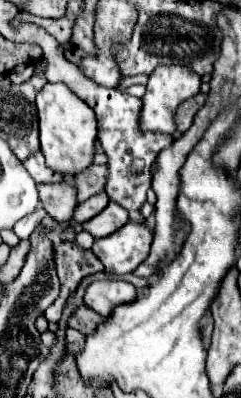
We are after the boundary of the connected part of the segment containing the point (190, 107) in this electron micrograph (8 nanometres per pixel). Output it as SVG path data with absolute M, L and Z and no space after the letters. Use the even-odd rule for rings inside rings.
M200 92L198 96L186 100L186 102L178 108L178 112L176 112L176 126L178 126L180 132L186 132L186 130L192 126L194 116L196 116L196 112L204 106L204 102L206 102L206 94Z

